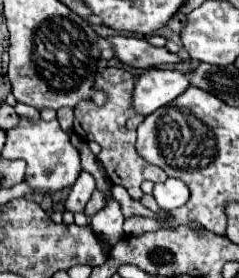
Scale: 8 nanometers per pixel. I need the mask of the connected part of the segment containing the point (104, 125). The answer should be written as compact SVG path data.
M106 67L102 71L96 73L96 89L106 93L106 103L102 107L98 107L94 101L82 99L76 109L74 109L74 133L78 137L82 137L84 141L96 141L102 151L98 155L98 159L102 159L106 173L110 177L110 181L114 185L122 185L126 187L126 191L130 193L132 199L140 199L142 197L142 181L150 179L154 183L160 183L166 179L164 171L146 163L146 159L142 159L136 151L136 129L142 123L142 115L134 113L130 109L130 95L134 89L134 75L128 73L122 67Z

